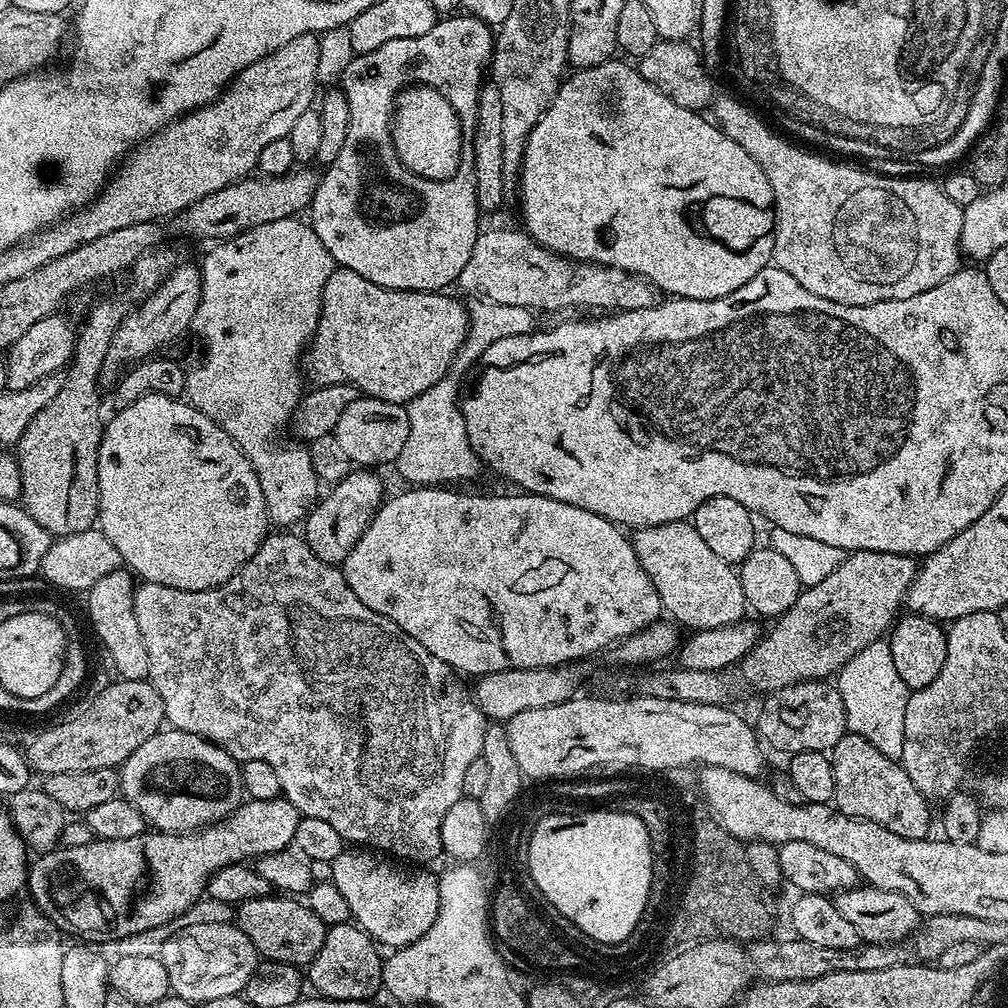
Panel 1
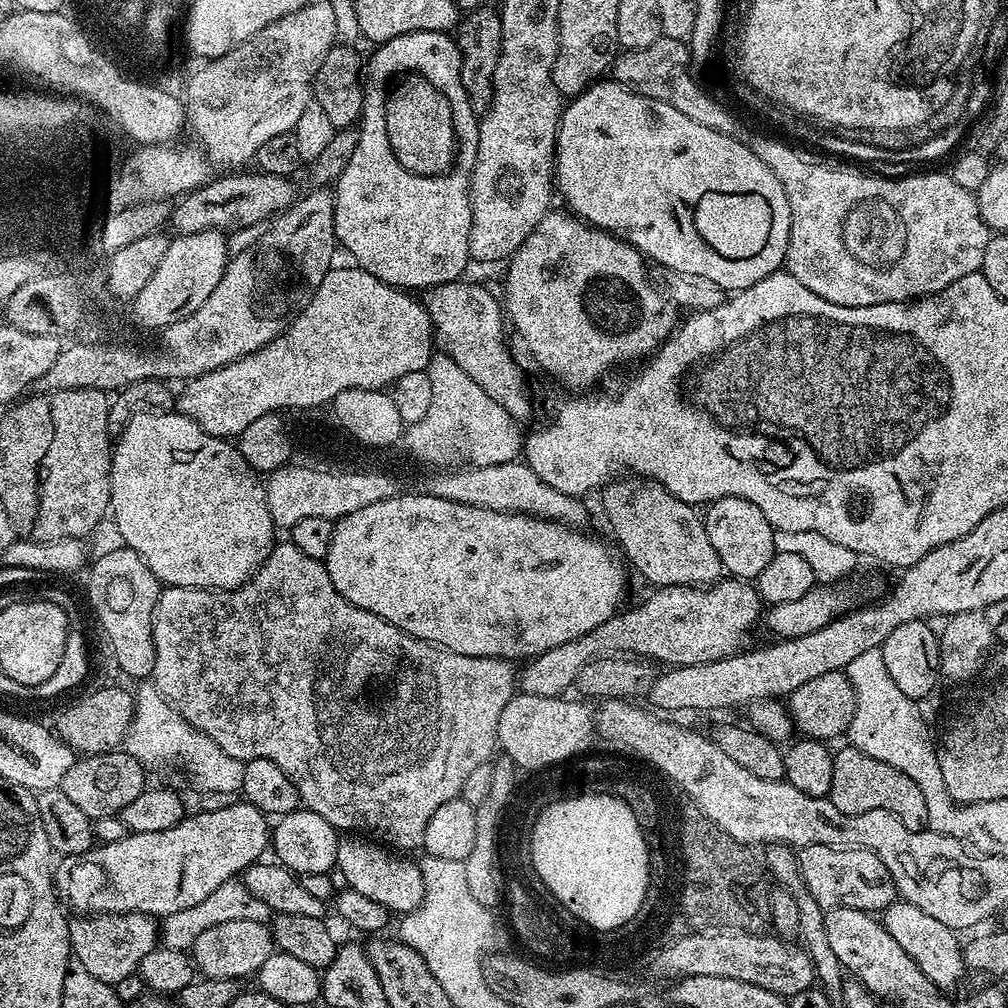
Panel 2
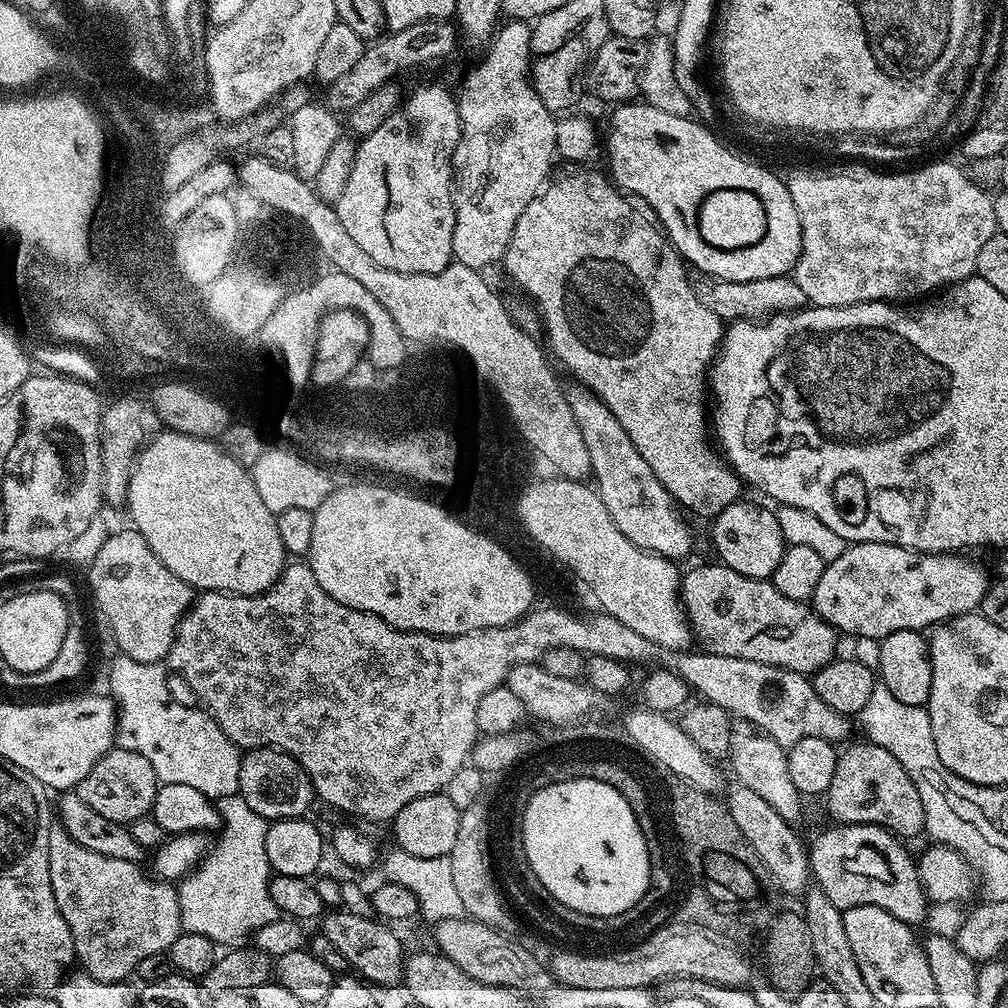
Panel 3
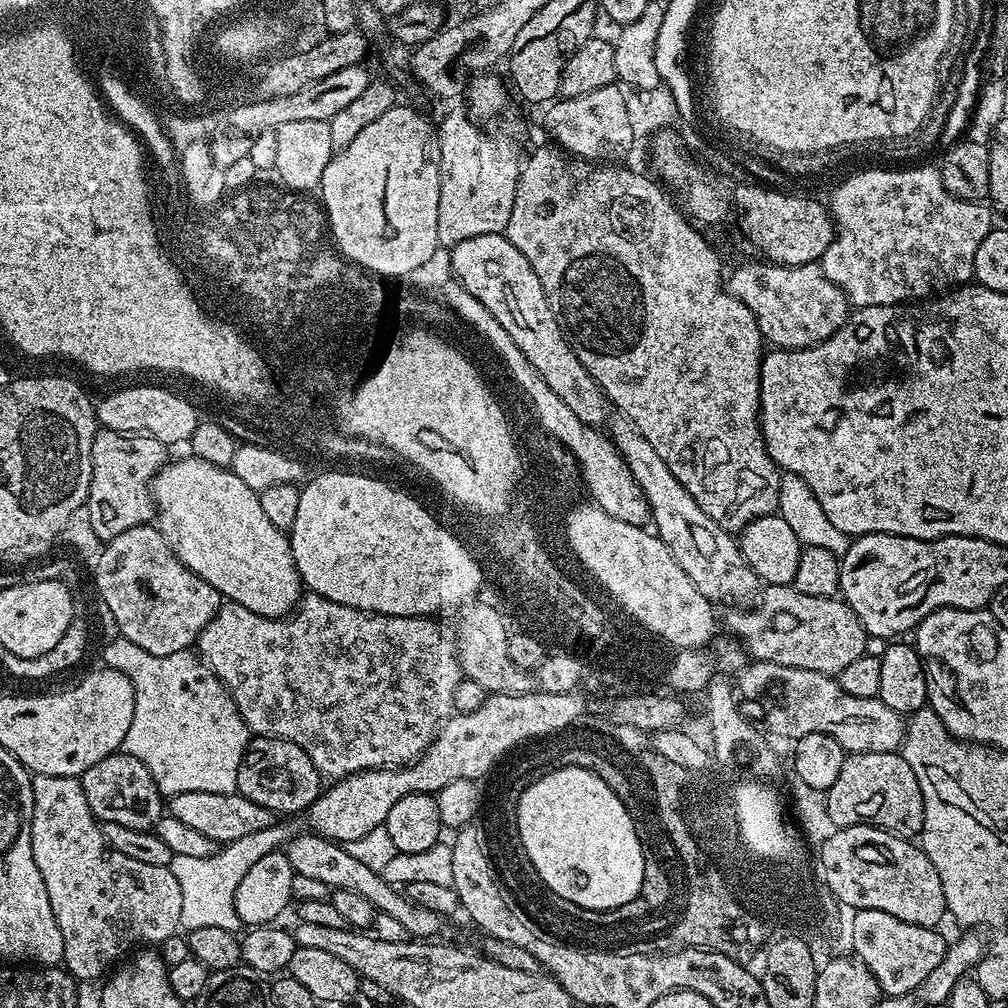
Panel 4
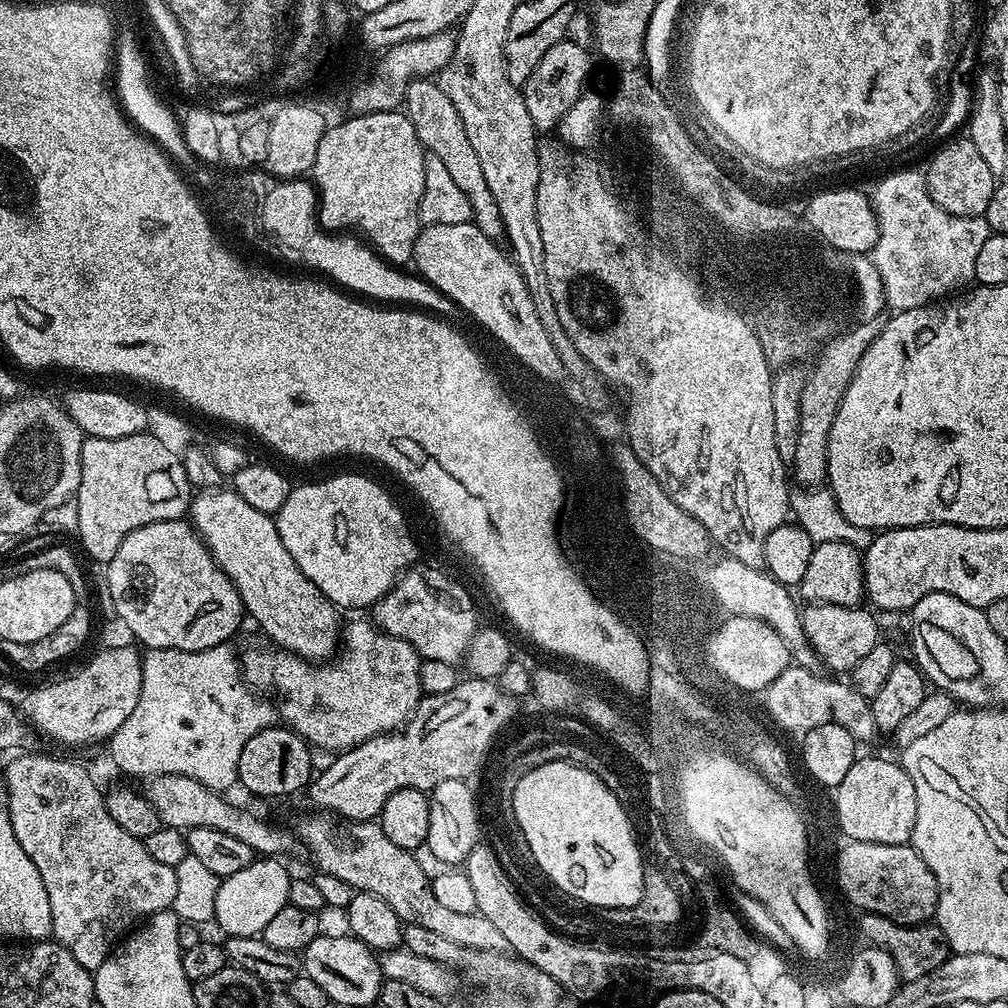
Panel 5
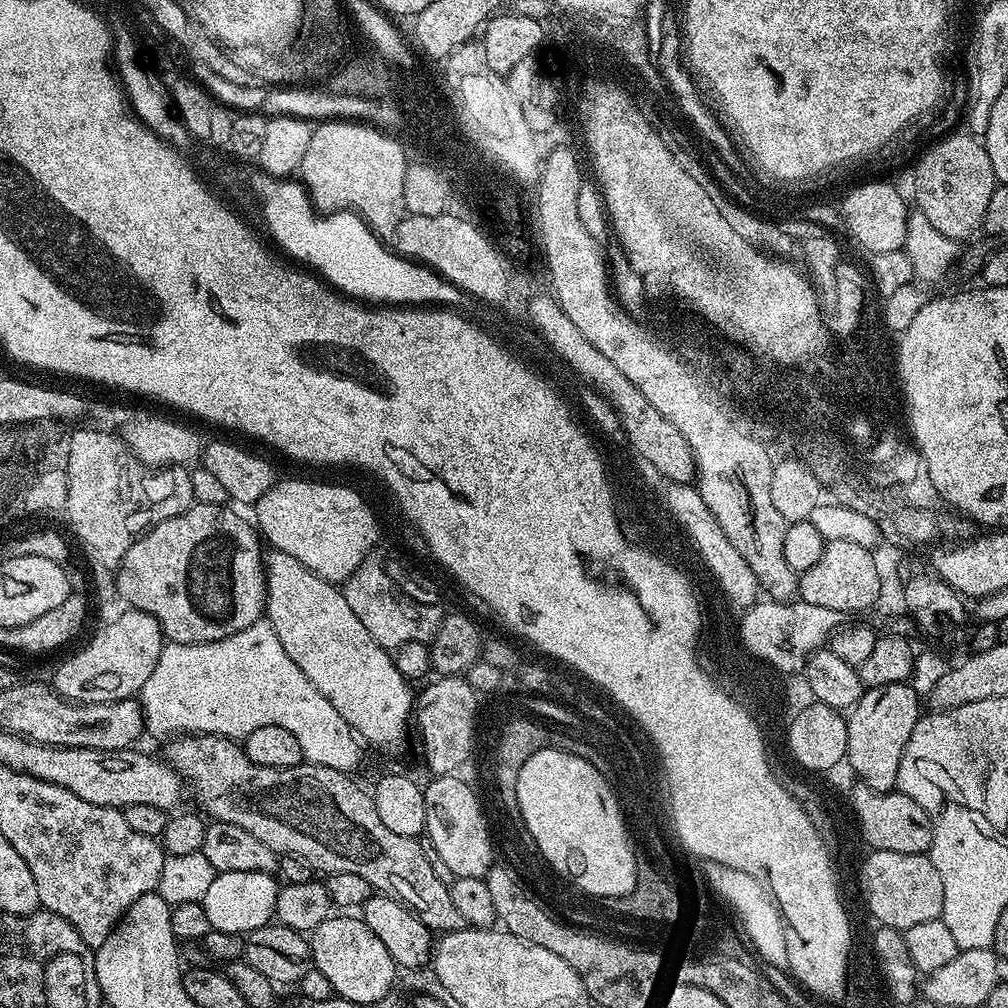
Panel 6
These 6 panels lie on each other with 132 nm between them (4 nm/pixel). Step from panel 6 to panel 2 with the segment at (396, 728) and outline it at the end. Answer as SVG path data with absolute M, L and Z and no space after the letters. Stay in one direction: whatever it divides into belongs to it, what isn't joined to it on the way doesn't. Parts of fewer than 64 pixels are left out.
M173 410L171 412L140 412L136 416L130 417L123 425L122 431L124 431L124 433L121 434L120 440L118 436L112 449L112 502L110 505L110 520L113 520L113 522L116 523L116 532L124 539L121 540L123 547L137 552L146 562L146 566L150 566L150 570L160 579L161 585L164 586L171 586L174 588L214 588L217 590L227 590L229 588L240 588L244 585L244 583L263 566L268 555L272 553L272 546L274 543L272 532L274 533L274 525L270 518L270 510L268 509L268 494L265 481L248 465L246 458L242 458L239 447L237 447L235 443L229 442L225 437L215 436L206 430L202 430L202 426L198 426L198 422L194 422L191 418L184 416L178 410Z

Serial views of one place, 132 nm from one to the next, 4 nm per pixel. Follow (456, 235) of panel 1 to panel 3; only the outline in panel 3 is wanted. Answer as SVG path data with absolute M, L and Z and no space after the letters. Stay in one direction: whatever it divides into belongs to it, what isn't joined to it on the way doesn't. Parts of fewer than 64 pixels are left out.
M428 84L420 88L412 97L405 99L402 110L397 110L393 116L386 118L374 134L363 137L359 141L354 158L354 166L350 170L350 182L346 182L346 190L342 190L339 200L334 207L338 218L342 218L342 226L350 233L350 238L378 262L378 266L386 266L386 270L398 270L406 274L438 274L446 270L448 264L453 263L452 239L454 238L454 202L452 201L452 149L460 137L460 106L455 95L452 96L440 84Z

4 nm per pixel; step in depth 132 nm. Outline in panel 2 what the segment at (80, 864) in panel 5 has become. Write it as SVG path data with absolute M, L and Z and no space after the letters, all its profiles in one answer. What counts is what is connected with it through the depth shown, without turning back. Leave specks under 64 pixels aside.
M141 912L80 914L69 919L70 942L75 963L90 970L98 982L115 985L139 969L142 958L158 946L158 924Z

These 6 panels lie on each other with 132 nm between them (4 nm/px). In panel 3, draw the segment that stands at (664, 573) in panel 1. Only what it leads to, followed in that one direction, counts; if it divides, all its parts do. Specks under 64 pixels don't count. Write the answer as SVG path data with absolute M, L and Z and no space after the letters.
M575 386L568 388L568 405L582 430L582 442L590 450L591 475L596 476L594 487L599 492L614 526L647 552L653 552L673 562L680 562L683 556L692 552L692 532L683 520L681 509L671 494L658 482L654 470L646 466L646 458L638 454L630 434L622 430L622 422L601 401L591 388Z

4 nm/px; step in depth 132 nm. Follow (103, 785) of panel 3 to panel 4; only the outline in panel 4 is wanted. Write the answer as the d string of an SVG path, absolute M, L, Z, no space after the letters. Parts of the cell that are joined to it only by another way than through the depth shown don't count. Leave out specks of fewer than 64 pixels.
M123 750L102 758L102 762L94 762L94 766L90 766L90 770L79 777L79 782L86 794L86 802L90 802L90 810L104 824L118 822L118 826L130 826L130 830L152 830L160 820L161 816L156 812L156 800L161 794L154 778L150 778L150 770L146 770L146 766L138 762L138 758L129 756Z

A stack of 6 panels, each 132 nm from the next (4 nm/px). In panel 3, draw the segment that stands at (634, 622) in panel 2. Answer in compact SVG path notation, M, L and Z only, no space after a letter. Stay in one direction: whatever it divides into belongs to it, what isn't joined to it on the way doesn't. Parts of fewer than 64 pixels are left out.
M719 562L700 564L683 573L680 603L695 643L705 652L722 654L726 658L746 658L750 662L762 662L805 674L815 674L822 670L822 666L837 659L836 629L827 624L805 601L786 598L786 594L780 593L772 585L771 579L746 578Z

